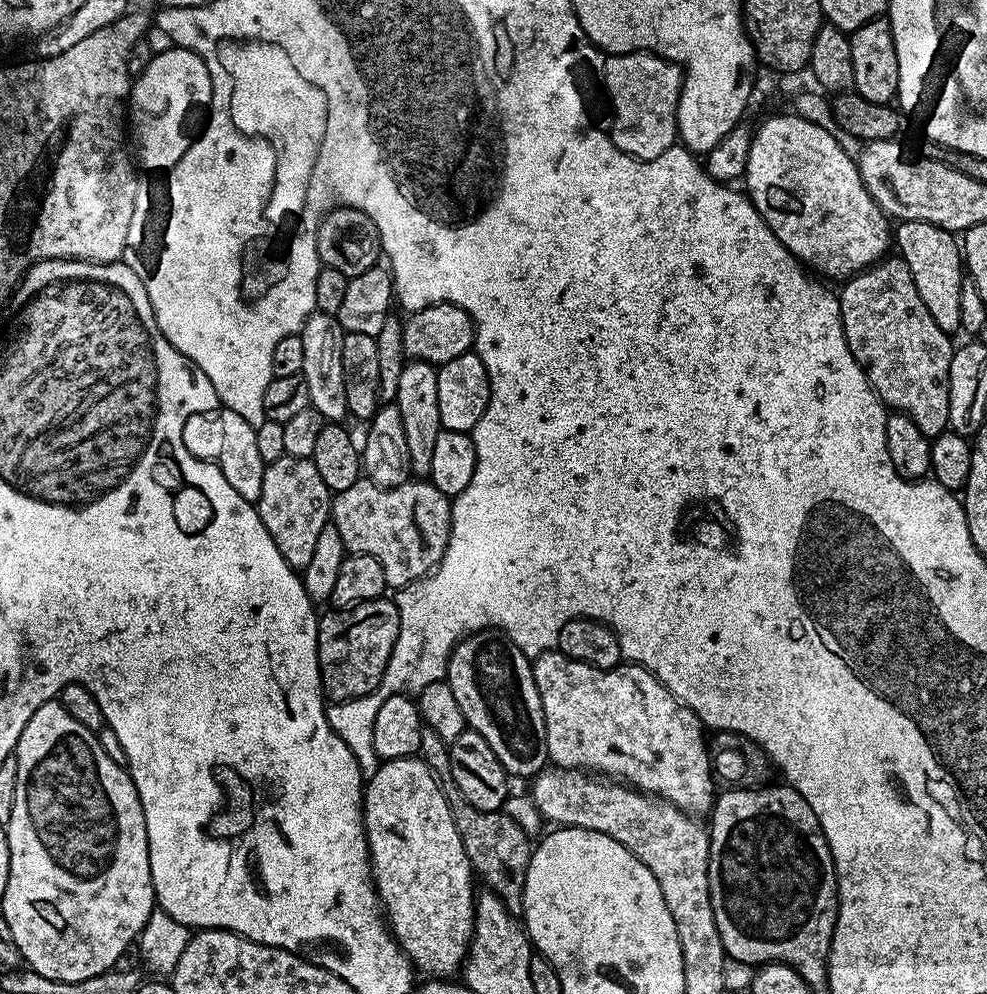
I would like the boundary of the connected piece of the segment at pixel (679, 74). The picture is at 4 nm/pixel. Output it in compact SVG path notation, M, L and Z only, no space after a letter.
M627 52L603 57L604 88L612 103L610 135L614 146L639 160L658 158L677 143L676 111L684 74L678 64L652 52Z

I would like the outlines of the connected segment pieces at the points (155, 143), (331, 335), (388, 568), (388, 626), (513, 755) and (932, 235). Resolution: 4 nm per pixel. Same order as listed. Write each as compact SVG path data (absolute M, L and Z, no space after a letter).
M177 47L153 55L150 66L131 81L126 105L126 120L131 125L130 136L139 167L143 171L145 168L148 172L167 173L190 150L211 107L212 83L204 59Z
M315 311L306 318L304 329L299 332L302 338L302 375L306 382L306 387L310 389L310 406L319 416L323 416L325 421L340 422L348 416L346 406L346 382L344 381L344 371L342 370L342 342L344 341L345 330L330 314L322 314Z
M361 478L358 482L354 482L354 486L350 486L350 490L342 490L341 492L335 493L332 501L332 511L330 513L330 523L336 527L338 534L342 534L342 542L349 553L378 558L378 562L386 574L388 588L399 590L406 587L407 584L413 584L415 580L421 580L422 577L429 575L435 569L436 565L440 563L442 557L444 557L444 551L448 545L450 530L452 529L452 500L446 494L442 494L442 490L438 490L424 478L410 478L404 484L399 484L393 488L379 488L373 480Z
M392 598L362 602L350 608L328 610L325 616L323 613L318 620L318 662L320 663L320 683L325 697L332 702L357 700L360 696L374 691L386 670L399 629L400 615L396 609L395 599Z
M474 632L459 640L448 659L446 682L462 706L465 725L490 742L509 777L535 778L549 763L542 698L534 682L532 660L503 632Z
M901 220L894 228L894 248L904 257L906 266L910 266L910 274L914 274L914 286L918 286L918 294L922 294L922 302L926 302L926 310L930 310L930 318L938 322L943 332L959 333L962 309L958 300L966 272L962 267L962 248L957 237L945 228L939 228L930 222Z

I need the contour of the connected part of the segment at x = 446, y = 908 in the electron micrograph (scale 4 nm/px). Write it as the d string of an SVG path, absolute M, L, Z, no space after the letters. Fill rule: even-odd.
M419 755L383 761L376 773L367 777L362 811L368 856L372 859L372 879L376 882L376 893L380 896L390 931L400 943L400 949L421 973L429 972L429 977L448 978L453 975L451 972L459 973L468 955L468 943L472 941L478 892L472 889L472 864L464 853L450 806L438 790L438 782L434 782L434 774L430 774Z

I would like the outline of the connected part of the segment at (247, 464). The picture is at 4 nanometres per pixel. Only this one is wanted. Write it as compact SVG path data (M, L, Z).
M226 407L215 408L209 412L199 412L194 414L186 422L184 434L187 437L188 449L199 460L210 460L219 464L226 482L242 494L242 498L253 502L260 499L262 494L262 474L266 467L262 454L258 454L258 438L256 429L246 422L234 410Z

